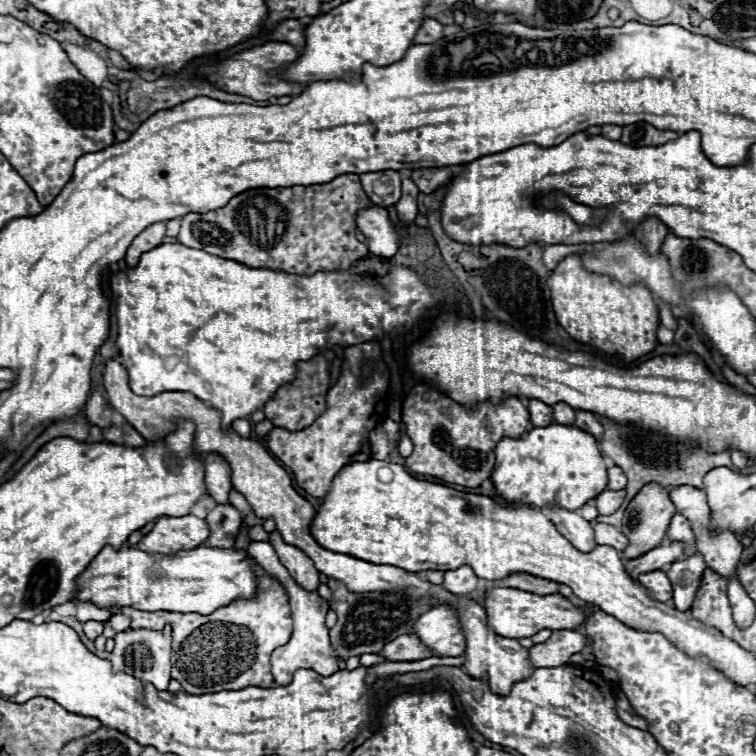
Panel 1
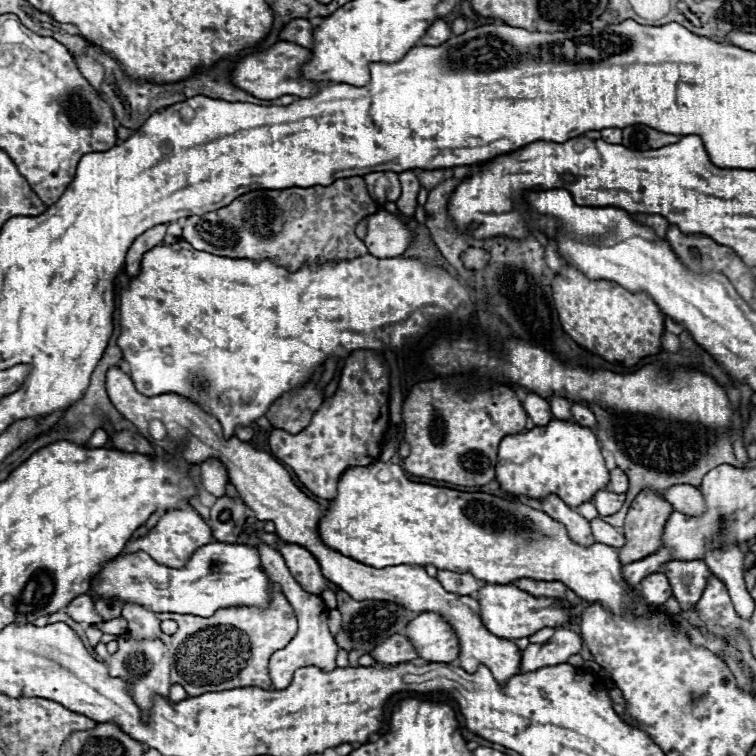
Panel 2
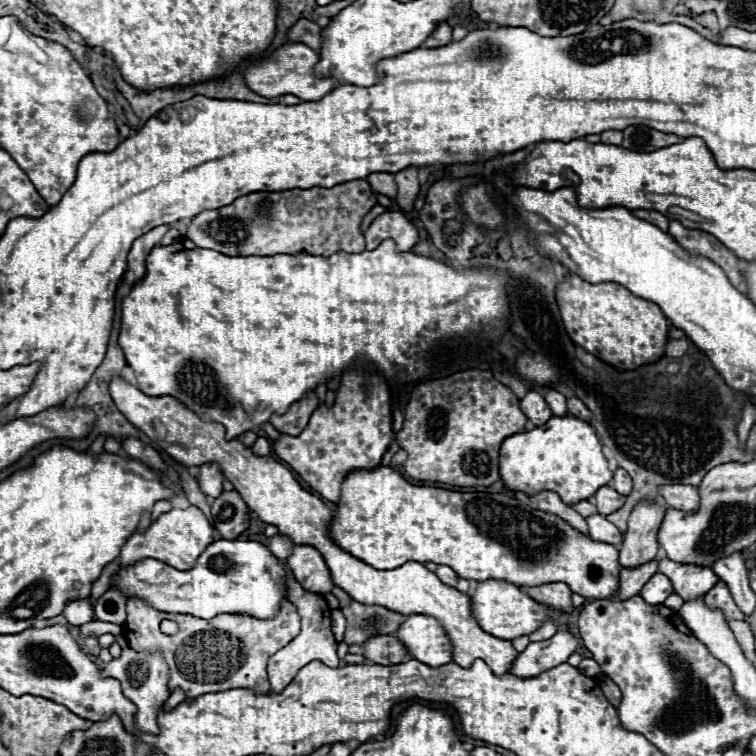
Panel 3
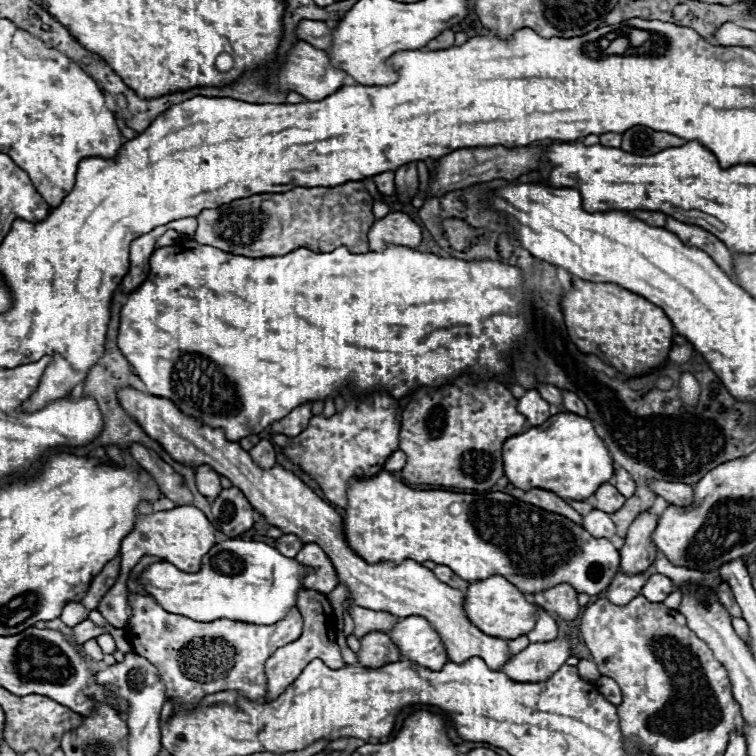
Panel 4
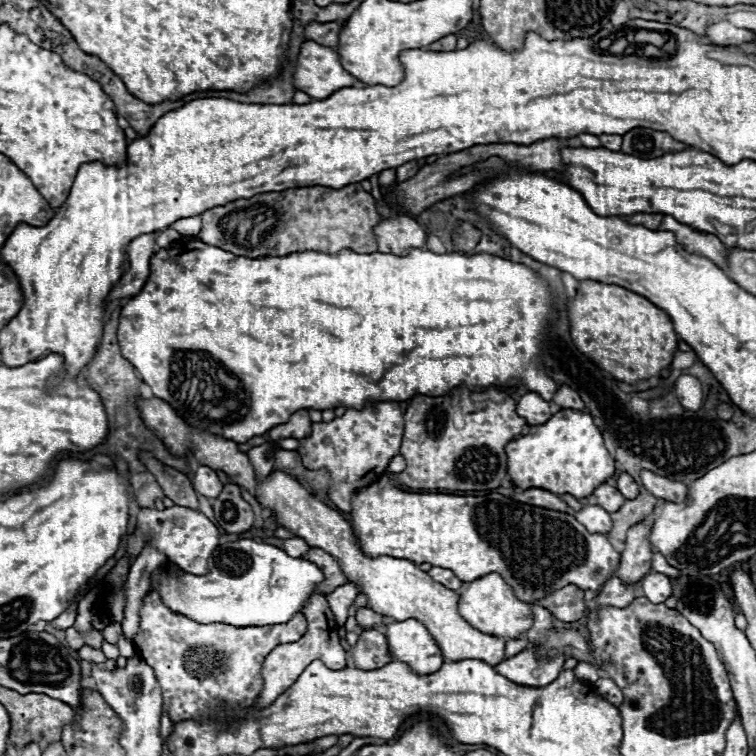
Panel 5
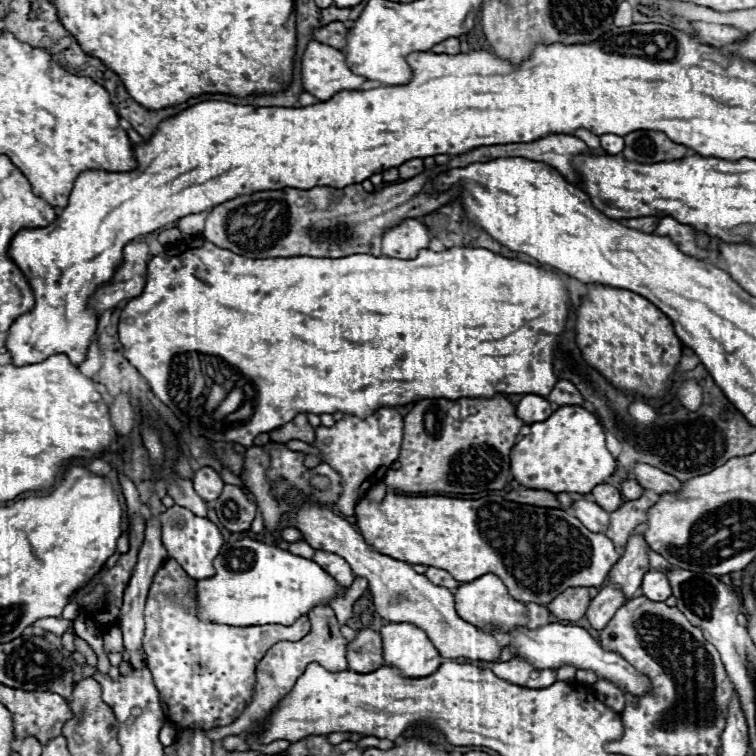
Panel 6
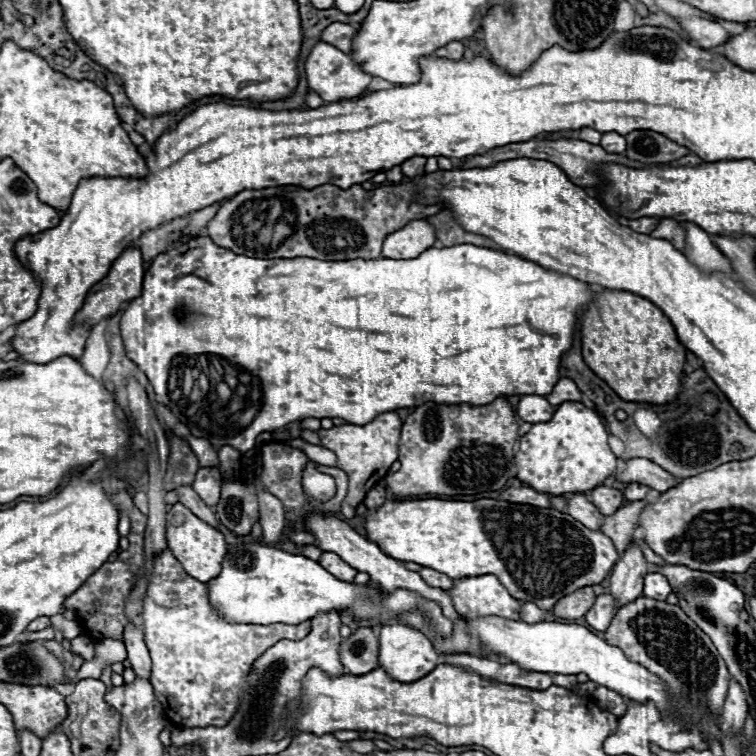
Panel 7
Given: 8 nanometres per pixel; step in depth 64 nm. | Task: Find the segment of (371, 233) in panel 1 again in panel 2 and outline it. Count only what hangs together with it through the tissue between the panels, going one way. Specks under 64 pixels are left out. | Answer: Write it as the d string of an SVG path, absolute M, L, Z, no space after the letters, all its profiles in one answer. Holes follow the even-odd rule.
M380 208L370 214L366 220L366 238L364 238L370 254L378 258L394 258L400 256L410 244L410 230L404 220Z

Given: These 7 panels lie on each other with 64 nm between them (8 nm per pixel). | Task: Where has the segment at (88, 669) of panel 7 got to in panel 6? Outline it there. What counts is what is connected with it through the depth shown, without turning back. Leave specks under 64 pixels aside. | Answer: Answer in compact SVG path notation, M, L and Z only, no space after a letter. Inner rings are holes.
M118 626L104 630L104 650L106 652L122 652L122 632Z

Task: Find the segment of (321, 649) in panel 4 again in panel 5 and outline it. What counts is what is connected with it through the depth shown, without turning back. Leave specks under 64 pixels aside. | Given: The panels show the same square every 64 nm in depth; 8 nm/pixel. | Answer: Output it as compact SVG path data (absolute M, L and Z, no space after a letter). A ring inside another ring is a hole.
M312 594L306 600L306 606L302 608L302 614L308 620L308 630L306 634L292 644L280 644L276 646L264 660L262 664L262 678L264 678L264 690L258 696L256 706L258 708L266 708L270 706L270 702L274 702L274 698L278 698L282 692L286 692L296 678L302 674L302 670L312 662L312 660L322 660L330 670L342 670L346 668L346 654L344 648L340 646L340 638L338 638L338 624L334 620L334 614L324 598L324 594Z

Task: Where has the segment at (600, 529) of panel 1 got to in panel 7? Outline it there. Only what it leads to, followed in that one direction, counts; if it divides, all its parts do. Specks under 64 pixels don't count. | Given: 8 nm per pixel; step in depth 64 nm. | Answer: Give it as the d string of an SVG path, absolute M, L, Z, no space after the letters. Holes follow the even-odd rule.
M574 494L568 498L568 514L590 530L600 530L606 520L606 516L600 514L600 510L584 494Z

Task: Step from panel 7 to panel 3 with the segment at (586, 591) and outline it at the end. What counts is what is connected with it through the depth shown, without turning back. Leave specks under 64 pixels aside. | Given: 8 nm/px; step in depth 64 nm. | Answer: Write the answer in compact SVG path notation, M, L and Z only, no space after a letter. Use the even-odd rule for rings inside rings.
M556 582L556 584L540 584L540 586L522 586L522 590L532 596L534 600L548 604L552 608L558 608L562 612L572 612L572 600L570 600L570 588L564 582Z

